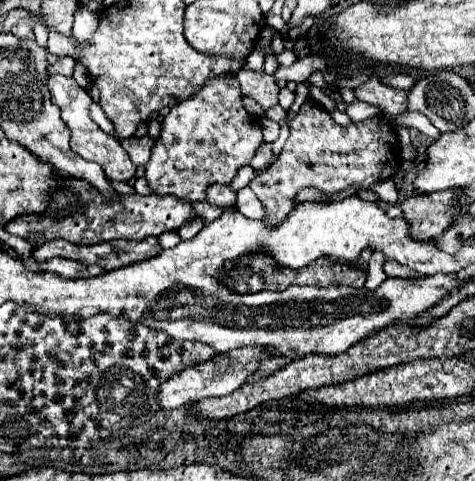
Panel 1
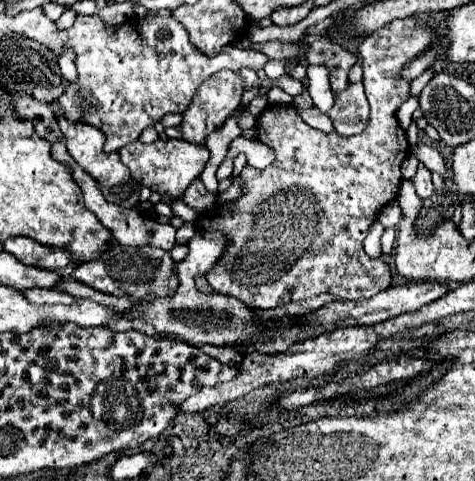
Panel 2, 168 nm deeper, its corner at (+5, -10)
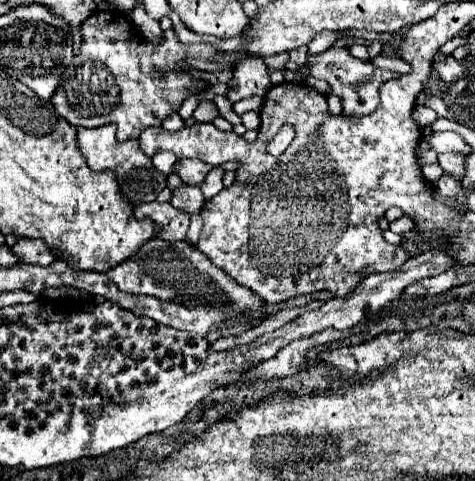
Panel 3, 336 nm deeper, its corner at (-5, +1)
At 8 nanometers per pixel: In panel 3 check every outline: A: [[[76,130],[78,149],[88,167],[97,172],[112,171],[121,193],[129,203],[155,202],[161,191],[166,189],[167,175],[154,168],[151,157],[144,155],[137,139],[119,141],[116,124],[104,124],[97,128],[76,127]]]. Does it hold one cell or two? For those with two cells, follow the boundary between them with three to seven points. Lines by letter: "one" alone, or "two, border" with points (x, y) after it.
A: one

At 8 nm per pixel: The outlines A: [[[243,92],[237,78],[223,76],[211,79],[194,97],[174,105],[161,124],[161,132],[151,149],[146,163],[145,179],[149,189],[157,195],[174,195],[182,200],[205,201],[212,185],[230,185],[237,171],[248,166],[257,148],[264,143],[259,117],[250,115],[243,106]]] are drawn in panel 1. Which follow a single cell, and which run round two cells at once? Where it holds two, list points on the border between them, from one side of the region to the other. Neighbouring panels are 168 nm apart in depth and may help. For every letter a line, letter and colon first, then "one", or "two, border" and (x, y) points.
A: one

